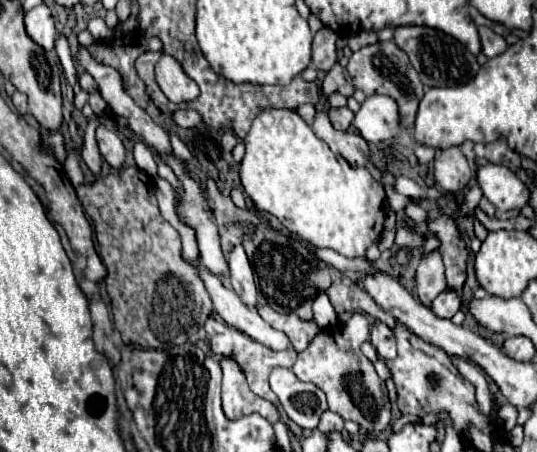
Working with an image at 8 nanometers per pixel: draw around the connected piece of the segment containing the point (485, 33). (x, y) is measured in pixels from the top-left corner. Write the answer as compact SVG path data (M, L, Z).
M479 26L479 36L481 36L481 46L483 46L483 54L487 58L495 58L499 54L505 52L507 42L503 36L497 36L491 28L487 26Z

